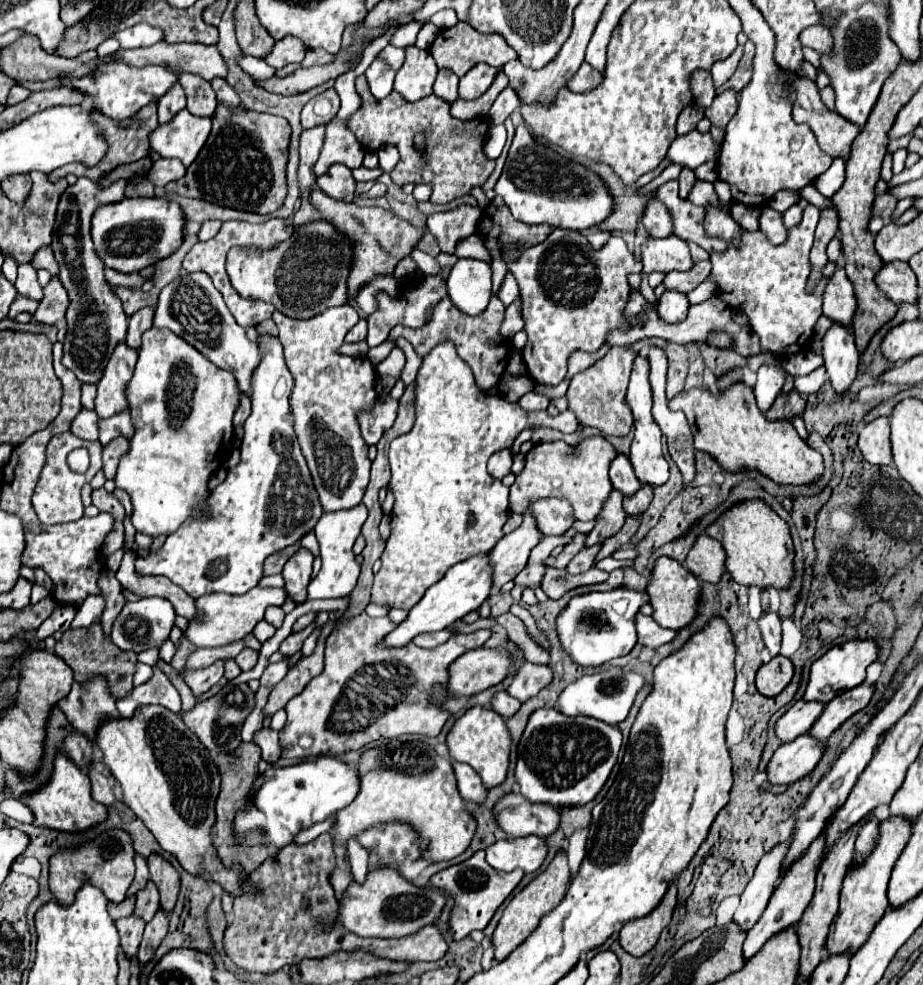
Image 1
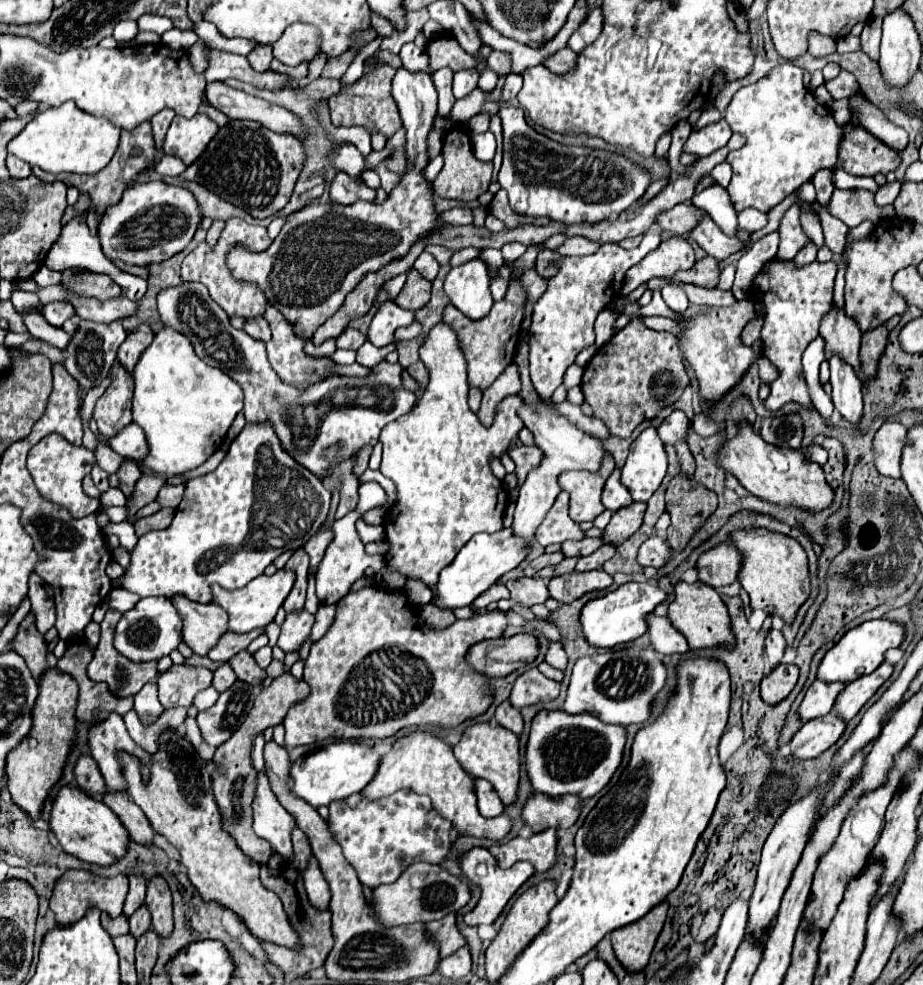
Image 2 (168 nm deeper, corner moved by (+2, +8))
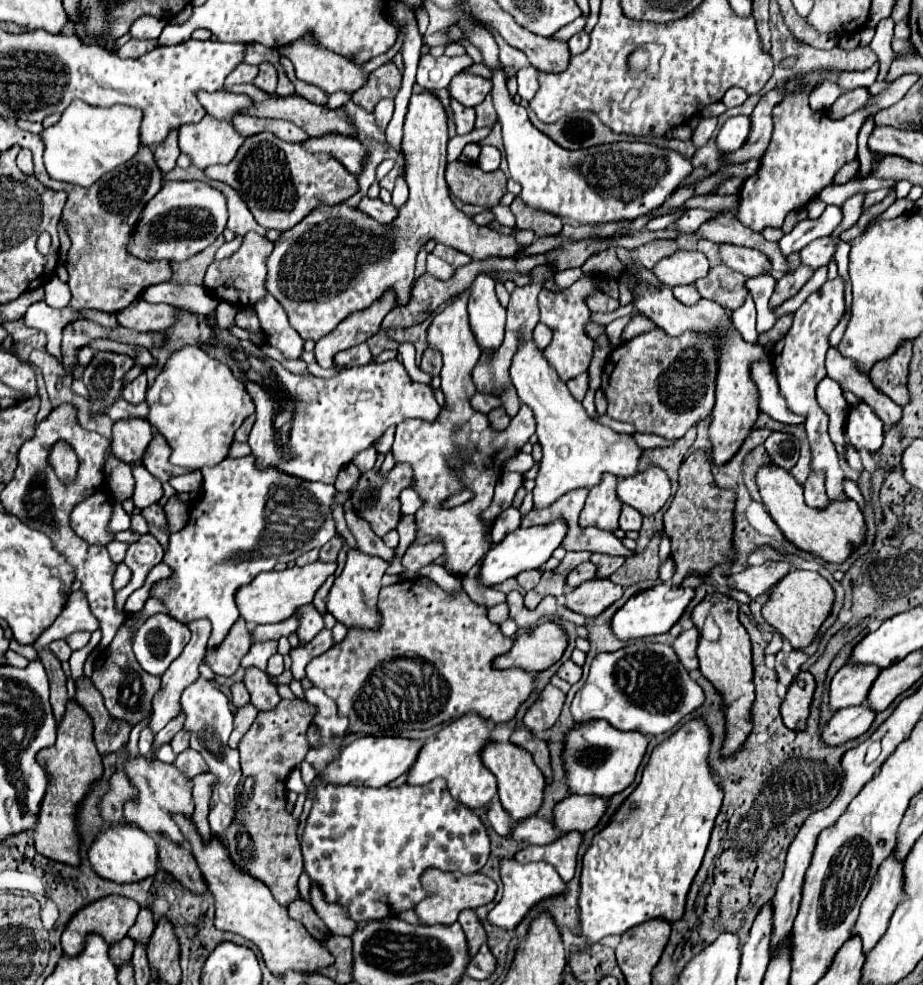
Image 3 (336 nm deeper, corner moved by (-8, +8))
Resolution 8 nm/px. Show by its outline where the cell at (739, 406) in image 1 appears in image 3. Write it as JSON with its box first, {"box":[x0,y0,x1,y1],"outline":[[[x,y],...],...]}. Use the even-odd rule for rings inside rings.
{"box":[756,465,866,563],"outline":[[[776,465],[762,467],[756,475],[756,483],[760,487],[760,495],[764,501],[764,507],[768,509],[774,523],[780,527],[784,537],[794,543],[800,551],[806,551],[824,563],[844,563],[852,551],[856,551],[866,541],[866,521],[860,513],[858,505],[848,501],[834,501],[830,503],[830,509],[824,509],[818,513],[816,509],[810,509],[804,503],[802,497],[802,485],[796,483],[796,479],[786,471],[778,469]]]}

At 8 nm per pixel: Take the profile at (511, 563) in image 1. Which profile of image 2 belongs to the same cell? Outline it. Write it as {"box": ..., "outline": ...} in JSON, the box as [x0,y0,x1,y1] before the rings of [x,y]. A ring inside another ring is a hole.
{"box":[512,403,604,543],"outline":[[[544,403],[538,407],[524,405],[524,409],[520,409],[520,417],[522,417],[524,425],[534,433],[536,445],[544,451],[544,459],[542,459],[540,467],[536,471],[528,473],[528,477],[520,489],[520,497],[516,501],[514,523],[512,523],[514,535],[520,537],[522,541],[532,543],[536,537],[536,527],[544,521],[544,513],[550,511],[554,499],[562,491],[558,485],[558,475],[564,471],[570,471],[570,469],[596,471],[604,457],[604,449],[600,445],[600,439],[586,435],[584,431],[580,431],[572,423],[568,423],[562,415],[550,411]]]}

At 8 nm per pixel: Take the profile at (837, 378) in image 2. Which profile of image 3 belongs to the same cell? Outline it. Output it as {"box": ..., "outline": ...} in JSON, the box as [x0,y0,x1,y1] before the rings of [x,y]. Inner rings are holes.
{"box":[846,403,884,453],"outline":[[[866,403],[852,405],[846,419],[846,437],[856,451],[876,453],[884,443],[882,421],[874,417],[872,409]]]}

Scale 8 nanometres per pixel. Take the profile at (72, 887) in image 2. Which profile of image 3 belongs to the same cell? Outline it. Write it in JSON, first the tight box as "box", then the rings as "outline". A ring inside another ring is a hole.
{"box":[62,897,140,957],"outline":[[[104,897],[102,901],[96,901],[94,905],[86,905],[86,909],[82,909],[82,913],[76,913],[74,921],[70,921],[66,931],[62,933],[64,955],[68,955],[68,957],[80,955],[86,945],[86,935],[90,935],[90,933],[100,935],[108,945],[118,943],[122,937],[126,937],[128,929],[136,923],[138,911],[140,911],[138,905],[134,905],[134,901],[126,901],[124,897]]]}

